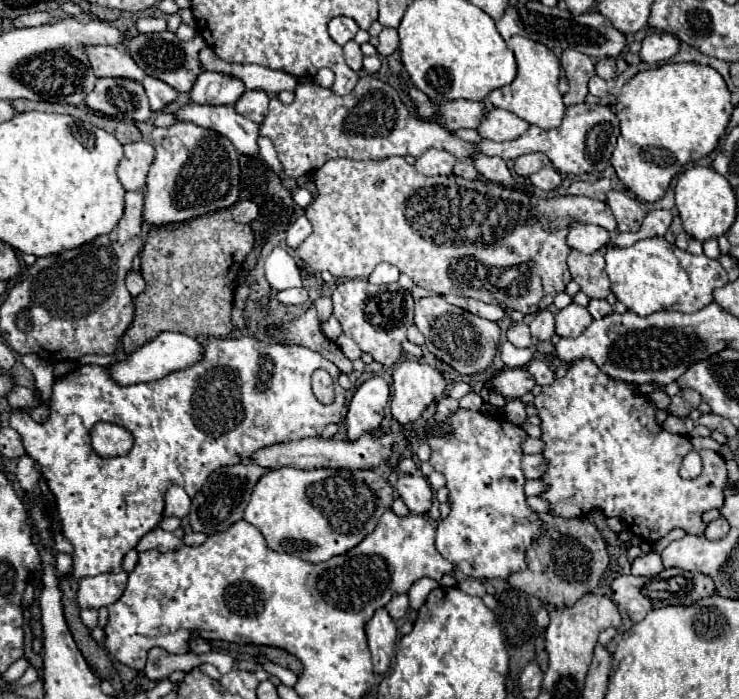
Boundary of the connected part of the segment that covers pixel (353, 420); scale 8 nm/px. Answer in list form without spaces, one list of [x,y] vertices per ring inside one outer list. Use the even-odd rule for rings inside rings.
[[[373,376],[363,382],[355,392],[349,412],[345,418],[347,436],[351,442],[359,440],[365,432],[379,434],[379,424],[383,420],[383,410],[389,400],[389,384],[381,376]]]

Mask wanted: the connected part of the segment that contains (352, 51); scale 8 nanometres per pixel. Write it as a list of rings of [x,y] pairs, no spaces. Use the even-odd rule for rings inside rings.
[[[349,40],[345,46],[343,46],[343,50],[345,50],[345,62],[347,62],[347,66],[351,68],[351,70],[355,70],[355,72],[359,72],[361,68],[363,68],[363,52],[361,52],[361,48],[359,48],[359,44],[357,42],[353,42],[353,40]]]

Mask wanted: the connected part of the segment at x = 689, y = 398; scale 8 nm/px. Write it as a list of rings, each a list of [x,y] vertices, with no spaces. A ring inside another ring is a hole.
[[[679,390],[677,396],[671,398],[671,404],[667,408],[669,414],[673,416],[687,416],[691,410],[697,410],[697,406],[701,404],[701,396],[693,390]]]

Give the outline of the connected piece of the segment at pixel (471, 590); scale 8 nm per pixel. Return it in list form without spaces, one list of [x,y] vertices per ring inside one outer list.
[[[467,578],[467,580],[459,582],[459,588],[461,588],[465,594],[469,594],[469,596],[479,596],[479,598],[483,598],[483,596],[487,594],[483,582],[481,582],[481,580],[475,580],[475,578]]]

